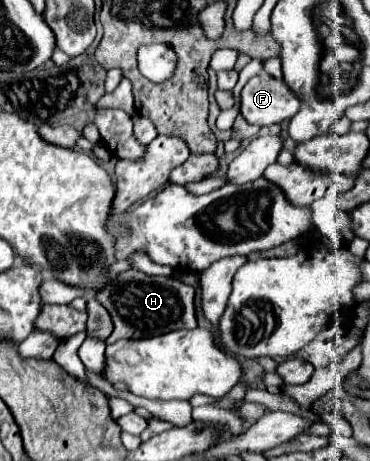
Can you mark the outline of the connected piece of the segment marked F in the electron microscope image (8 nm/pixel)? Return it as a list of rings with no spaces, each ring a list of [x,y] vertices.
[[[259,73],[241,89],[241,115],[251,125],[273,125],[291,119],[299,111],[297,95],[279,79]]]

